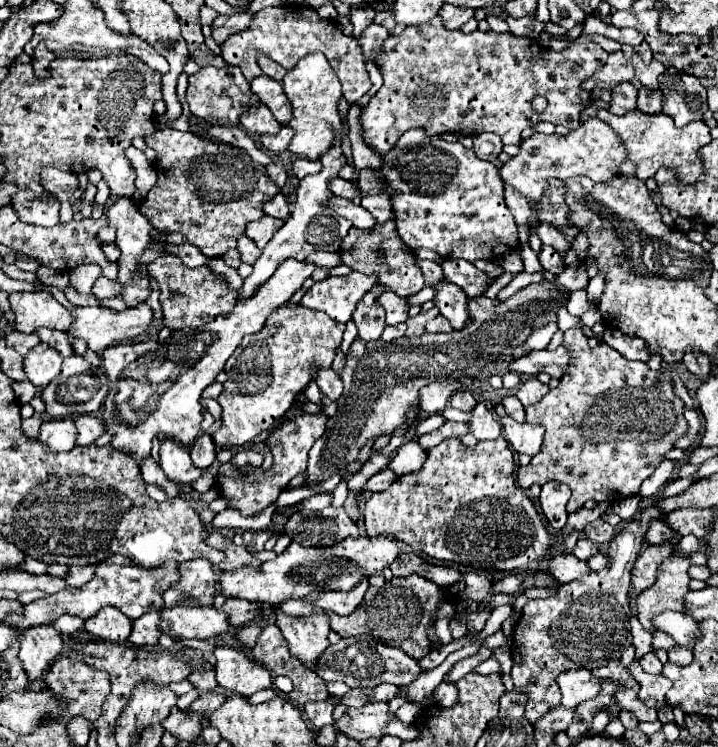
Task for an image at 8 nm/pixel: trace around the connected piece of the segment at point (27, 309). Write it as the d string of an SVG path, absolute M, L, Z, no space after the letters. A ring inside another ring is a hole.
M47 291L11 293L9 307L15 315L15 329L21 333L35 333L39 327L67 331L73 323L73 315Z

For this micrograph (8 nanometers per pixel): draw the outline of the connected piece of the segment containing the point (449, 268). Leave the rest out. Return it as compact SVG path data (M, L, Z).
M445 259L441 262L445 279L461 285L467 297L477 297L487 291L487 282L490 278L486 273L479 271L472 263L463 259Z

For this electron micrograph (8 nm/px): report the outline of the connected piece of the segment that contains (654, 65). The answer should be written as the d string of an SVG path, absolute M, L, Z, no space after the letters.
M635 53L633 55L633 63L635 63L635 77L637 77L637 81L643 85L643 87L647 87L649 91L655 91L659 85L657 85L657 77L665 71L665 67L659 63L659 61L651 61L651 65L647 65L647 63L643 63L641 61L641 57Z

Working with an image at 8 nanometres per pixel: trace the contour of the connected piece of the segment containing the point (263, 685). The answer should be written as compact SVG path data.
M217 647L214 654L217 657L217 683L227 695L239 693L249 697L271 687L271 673L263 665L249 659L241 649Z

